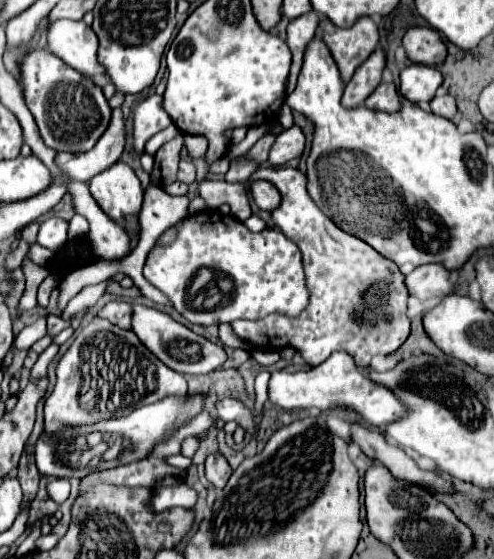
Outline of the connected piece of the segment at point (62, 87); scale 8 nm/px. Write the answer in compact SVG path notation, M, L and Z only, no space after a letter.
M33 49L29 53L23 53L19 59L19 73L25 103L37 121L45 145L55 151L89 151L103 135L111 119L111 107L101 87L83 73L65 65L47 49Z

